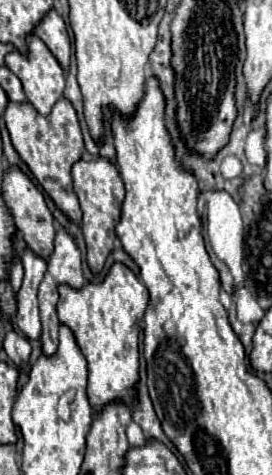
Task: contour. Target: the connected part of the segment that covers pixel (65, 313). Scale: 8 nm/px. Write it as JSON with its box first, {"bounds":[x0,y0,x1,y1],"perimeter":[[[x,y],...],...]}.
{"bounds":[57,262,149,410],"perimeter":[[[115,262],[103,282],[89,282],[81,288],[61,284],[57,290],[57,316],[71,328],[87,360],[87,396],[91,408],[97,410],[109,400],[125,400],[131,404],[135,396],[135,382],[139,380],[139,320],[143,318],[149,302],[147,288],[125,264]]]}

